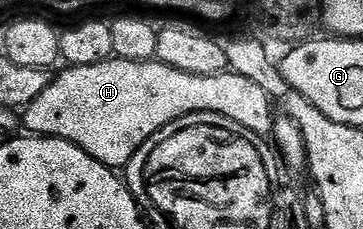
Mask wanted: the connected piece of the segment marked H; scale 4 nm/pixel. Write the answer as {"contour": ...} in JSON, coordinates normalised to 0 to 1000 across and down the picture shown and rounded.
{"contour":[[[306,258],[242,293],[196,284],[174,306],[99,415],[85,459],[69,463],[69,576],[176,607],[317,747],[344,742],[364,677],[375,677],[430,572],[532,493],[603,493],[650,537],[678,528],[683,572],[705,590],[747,594],[722,563],[722,424],[733,402],[658,319],[625,310],[590,336],[518,328],[518,310],[485,310],[485,293],[463,293],[433,258]]]}

